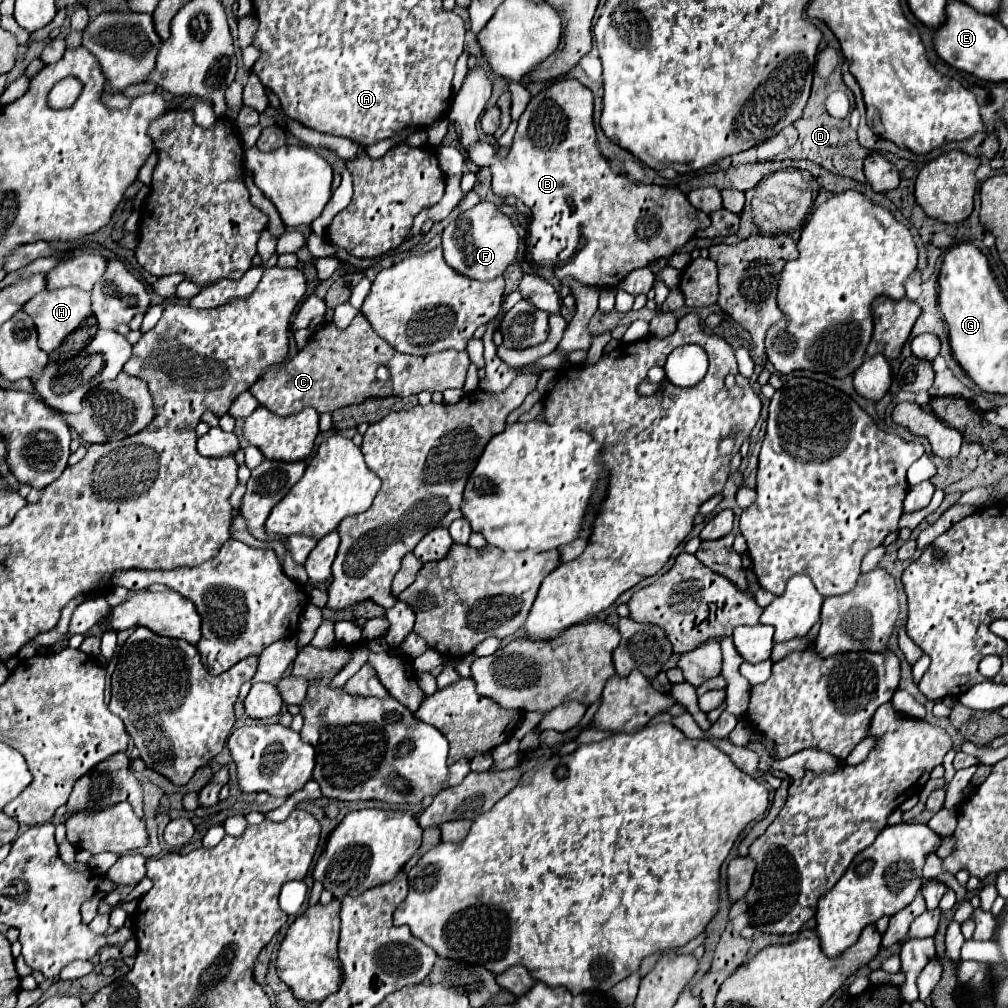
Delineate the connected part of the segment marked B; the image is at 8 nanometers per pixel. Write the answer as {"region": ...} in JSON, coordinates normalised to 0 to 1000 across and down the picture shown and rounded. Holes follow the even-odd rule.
{"region":[[[571,79],[550,81],[548,85],[540,87],[534,95],[530,95],[514,119],[514,129],[504,155],[498,159],[488,155],[486,161],[482,161],[482,165],[486,165],[488,169],[490,192],[496,196],[512,194],[516,200],[528,206],[528,212],[542,212],[546,204],[554,204],[554,208],[558,208],[558,204],[565,204],[565,208],[581,208],[583,204],[581,220],[577,220],[579,244],[573,246],[573,250],[569,252],[569,256],[565,256],[565,260],[552,264],[550,272],[554,278],[567,274],[583,284],[597,286],[595,306],[593,306],[595,310],[609,308],[609,288],[603,284],[613,284],[617,276],[629,266],[643,264],[653,256],[665,258],[671,246],[677,246],[694,226],[692,208],[685,204],[683,196],[675,188],[659,187],[651,183],[625,181],[621,175],[605,169],[603,159],[595,153],[591,141],[591,129],[587,121],[587,91]],[[637,224],[639,224],[639,236],[633,232]]]}

